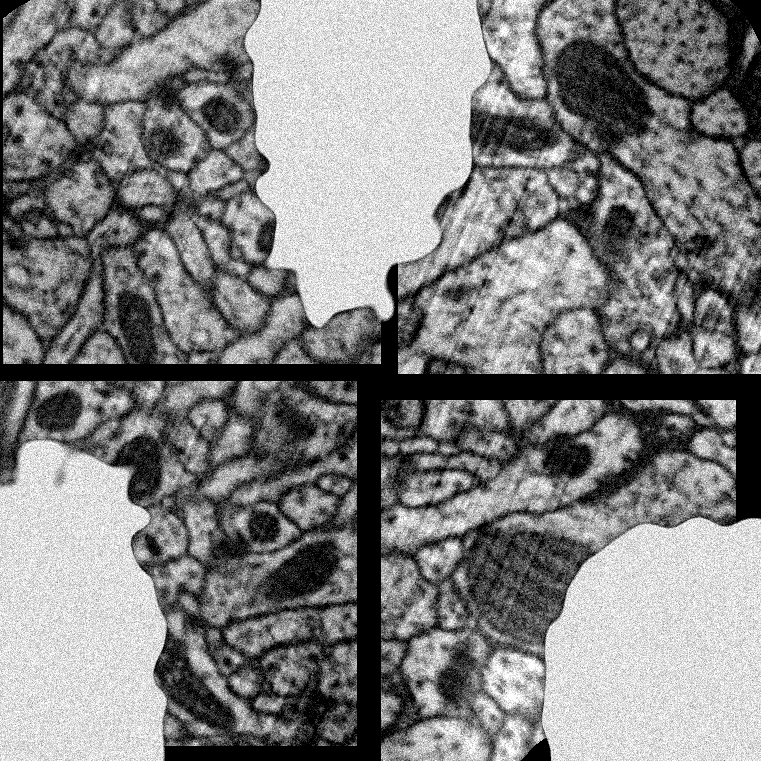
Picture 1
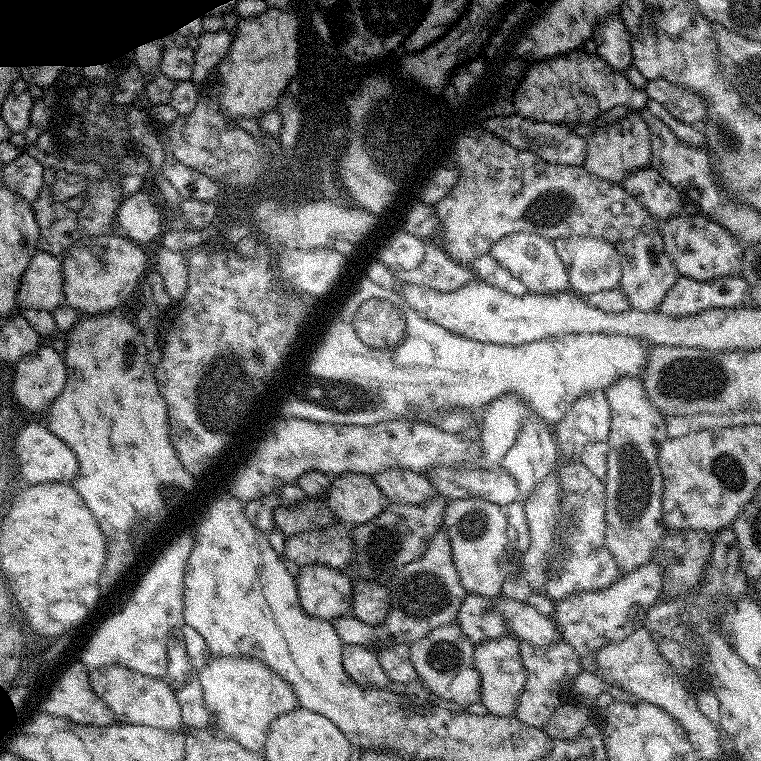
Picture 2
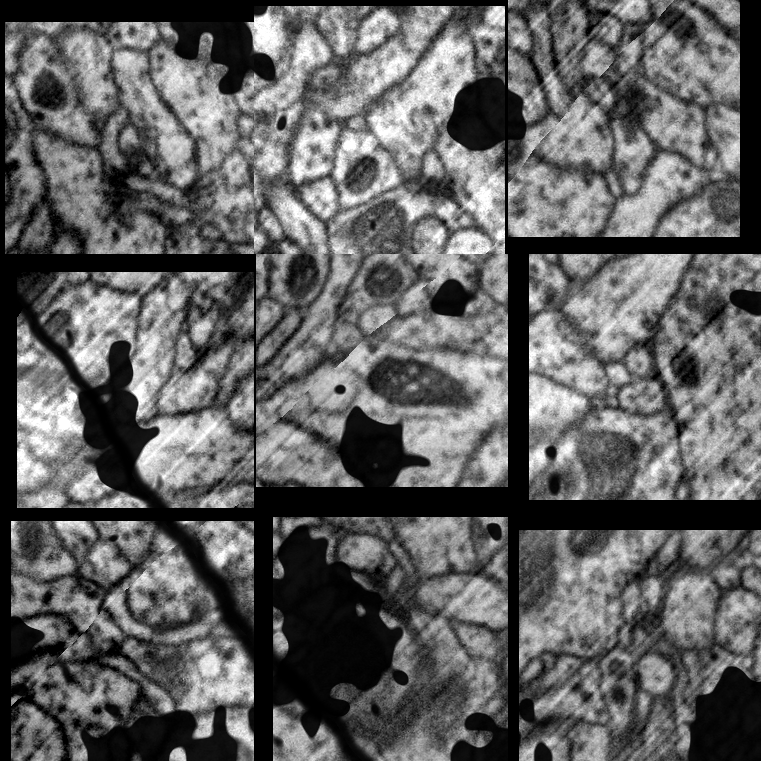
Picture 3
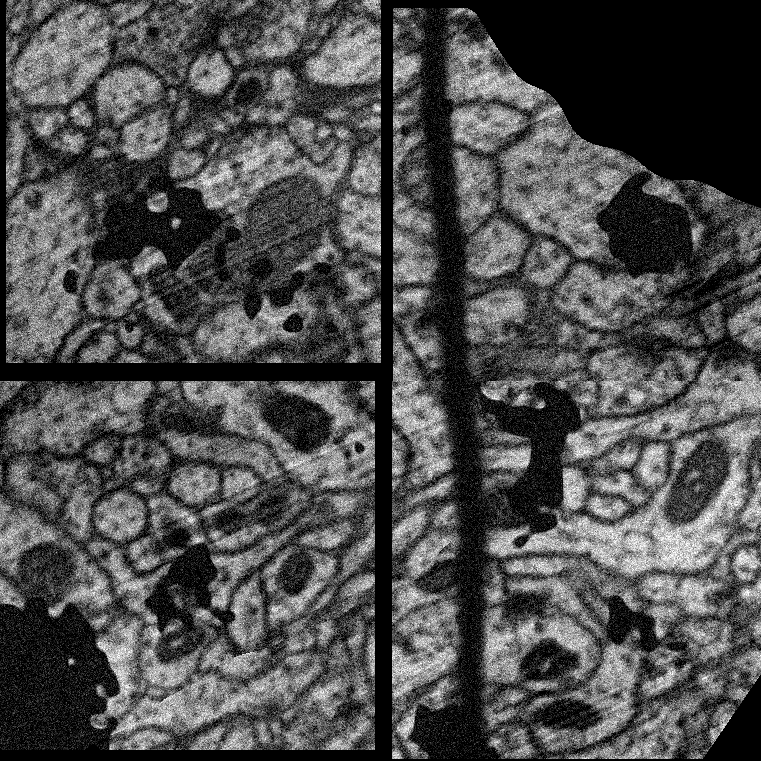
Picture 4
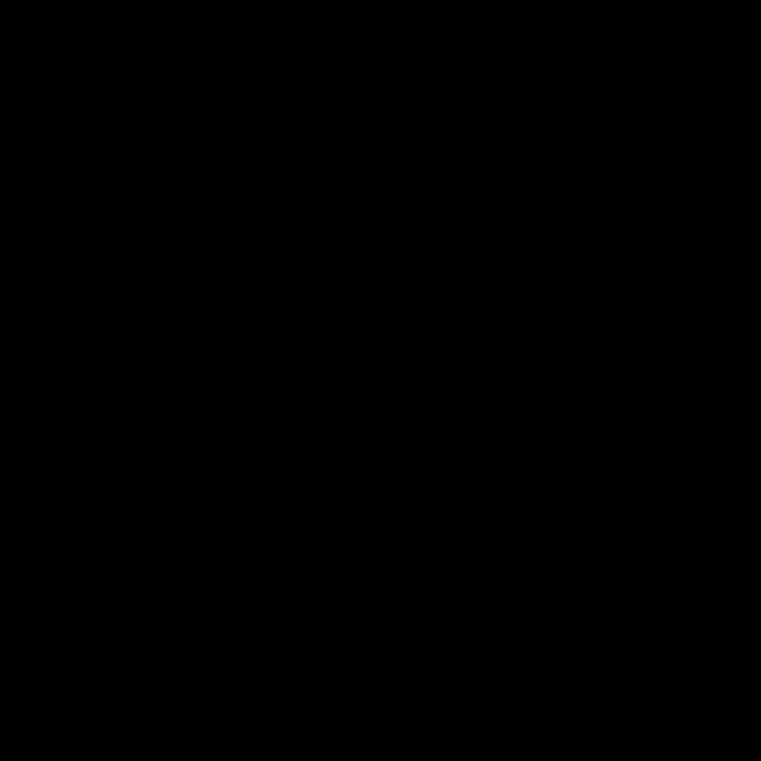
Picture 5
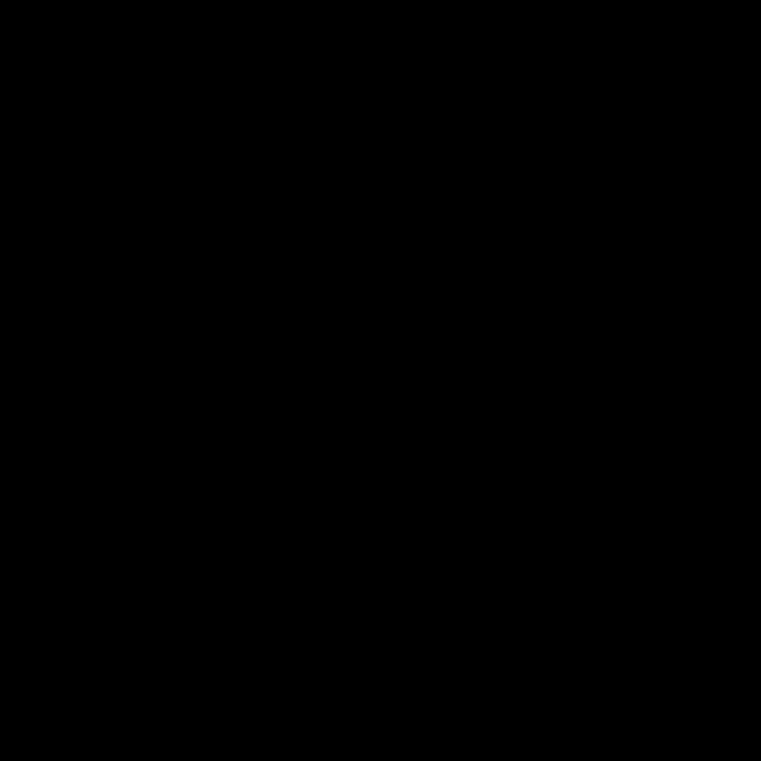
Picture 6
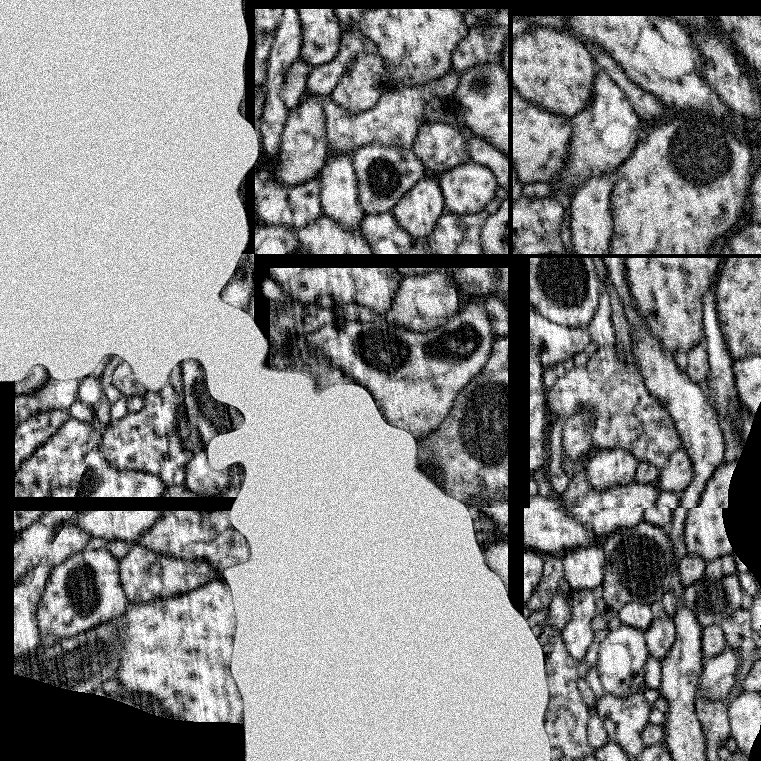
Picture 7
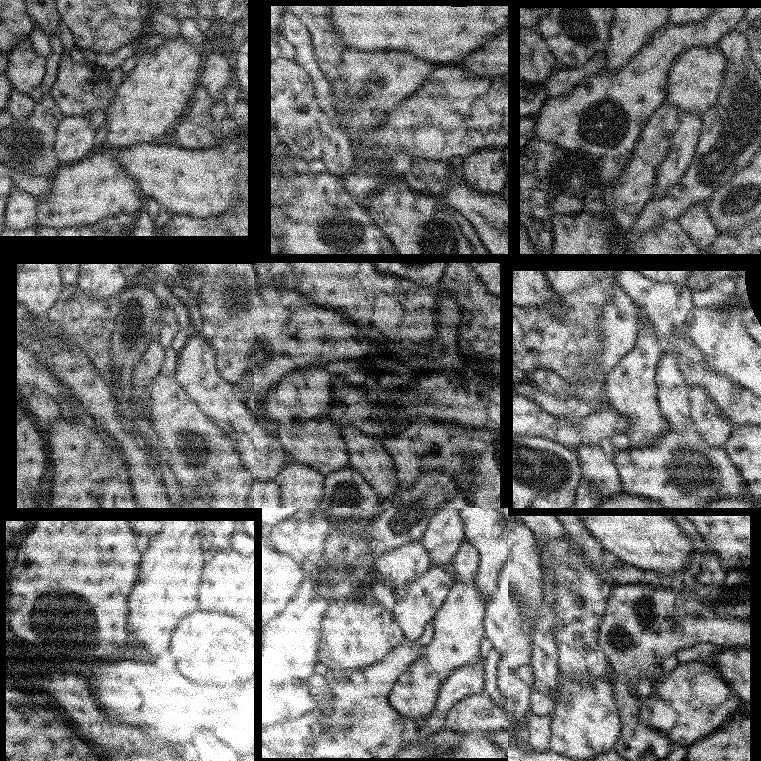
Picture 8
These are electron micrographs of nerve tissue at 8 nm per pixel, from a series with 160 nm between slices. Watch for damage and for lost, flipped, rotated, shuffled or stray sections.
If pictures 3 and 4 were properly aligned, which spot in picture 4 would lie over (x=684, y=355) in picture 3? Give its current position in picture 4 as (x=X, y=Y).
(x=55, y=319)

